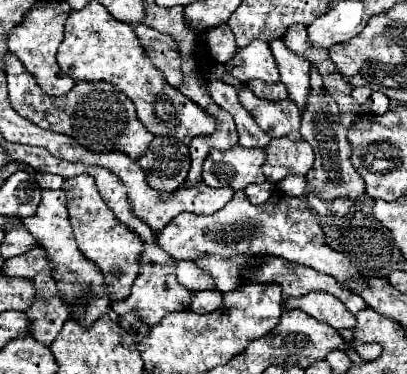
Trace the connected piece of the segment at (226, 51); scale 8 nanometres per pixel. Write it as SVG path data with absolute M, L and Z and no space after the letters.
M227 23L215 27L215 31L207 31L205 45L207 45L207 51L211 53L211 57L219 63L227 63L237 51L235 37L231 35L231 29Z

